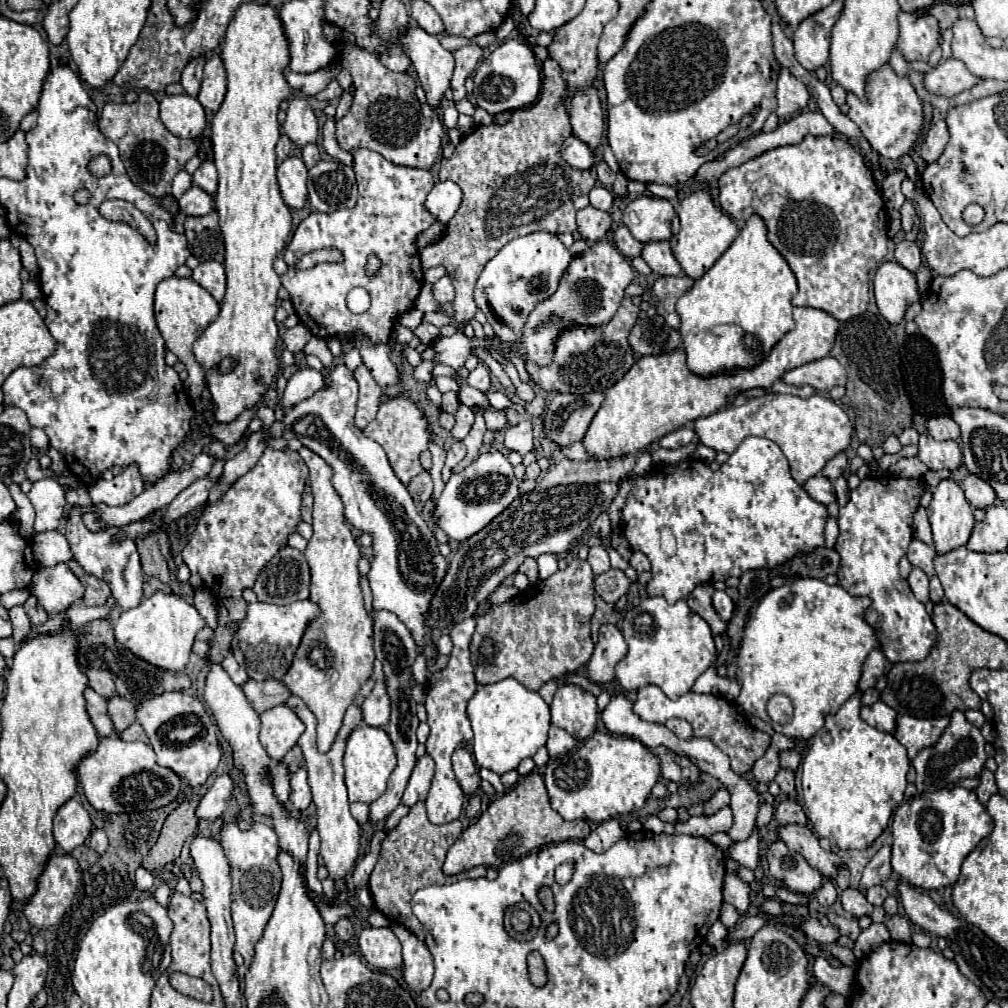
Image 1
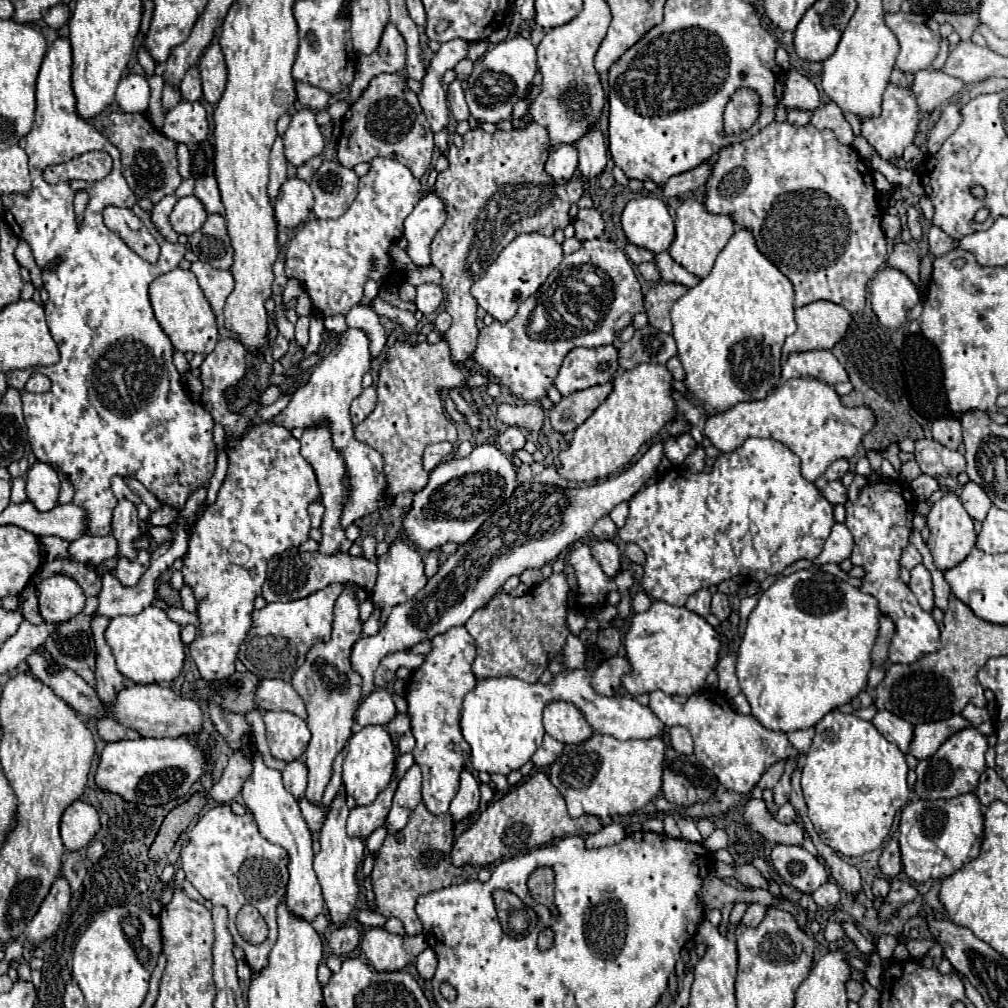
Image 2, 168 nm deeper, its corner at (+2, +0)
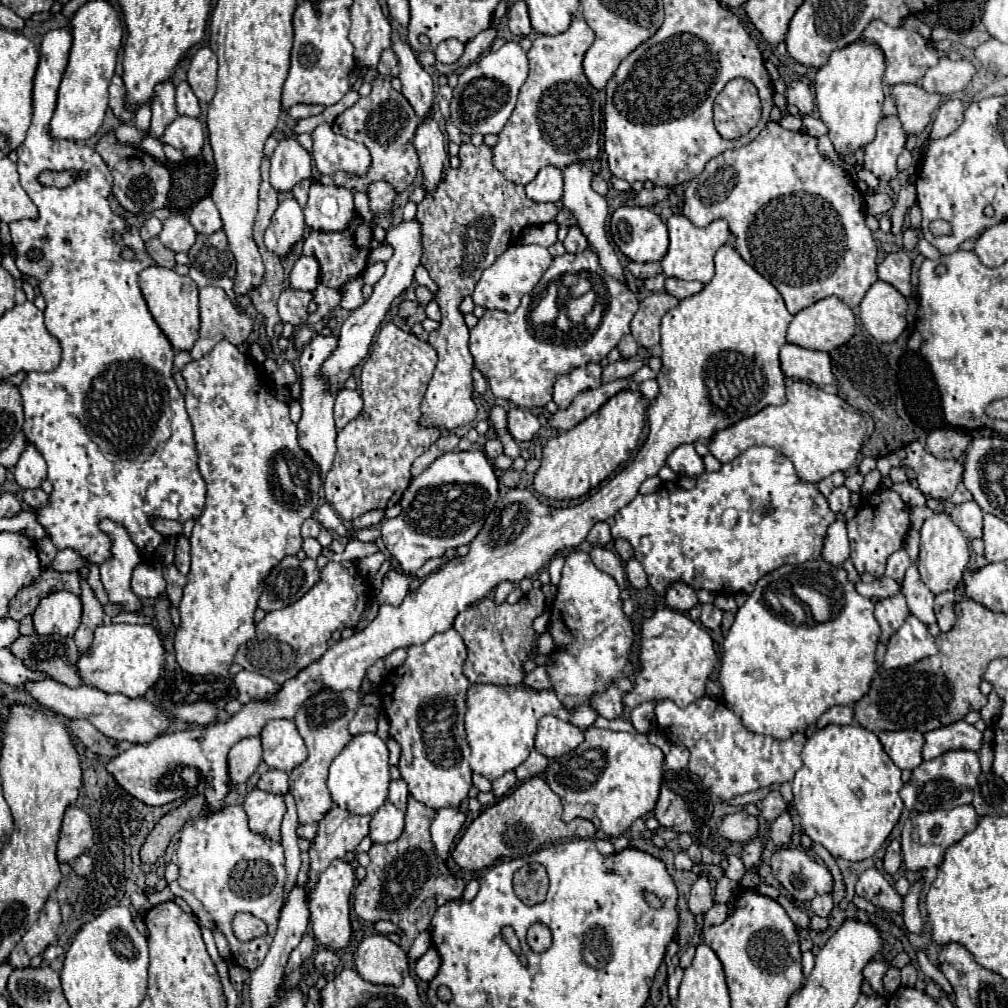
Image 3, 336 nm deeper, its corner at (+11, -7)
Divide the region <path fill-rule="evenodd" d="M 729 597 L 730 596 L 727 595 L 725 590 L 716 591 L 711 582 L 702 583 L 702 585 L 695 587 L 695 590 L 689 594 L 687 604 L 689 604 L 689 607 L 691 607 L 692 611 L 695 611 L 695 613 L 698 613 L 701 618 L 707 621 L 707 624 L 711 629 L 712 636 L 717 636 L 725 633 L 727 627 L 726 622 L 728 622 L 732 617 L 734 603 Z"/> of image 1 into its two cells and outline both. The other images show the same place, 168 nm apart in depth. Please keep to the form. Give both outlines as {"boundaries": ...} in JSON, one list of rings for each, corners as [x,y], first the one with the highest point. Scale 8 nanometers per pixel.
{"boundaries":[[[[711,582],[702,583],[689,594],[687,604],[689,604],[692,611],[695,611],[701,618],[707,621],[712,636],[717,636],[725,633],[727,624],[726,621],[722,621],[713,607],[712,595],[714,595],[714,591],[716,589]]],[[[725,590],[714,591],[714,595],[712,595],[712,604],[715,611],[717,611],[722,621],[726,622],[731,619],[734,610],[734,603],[729,597]]]]}

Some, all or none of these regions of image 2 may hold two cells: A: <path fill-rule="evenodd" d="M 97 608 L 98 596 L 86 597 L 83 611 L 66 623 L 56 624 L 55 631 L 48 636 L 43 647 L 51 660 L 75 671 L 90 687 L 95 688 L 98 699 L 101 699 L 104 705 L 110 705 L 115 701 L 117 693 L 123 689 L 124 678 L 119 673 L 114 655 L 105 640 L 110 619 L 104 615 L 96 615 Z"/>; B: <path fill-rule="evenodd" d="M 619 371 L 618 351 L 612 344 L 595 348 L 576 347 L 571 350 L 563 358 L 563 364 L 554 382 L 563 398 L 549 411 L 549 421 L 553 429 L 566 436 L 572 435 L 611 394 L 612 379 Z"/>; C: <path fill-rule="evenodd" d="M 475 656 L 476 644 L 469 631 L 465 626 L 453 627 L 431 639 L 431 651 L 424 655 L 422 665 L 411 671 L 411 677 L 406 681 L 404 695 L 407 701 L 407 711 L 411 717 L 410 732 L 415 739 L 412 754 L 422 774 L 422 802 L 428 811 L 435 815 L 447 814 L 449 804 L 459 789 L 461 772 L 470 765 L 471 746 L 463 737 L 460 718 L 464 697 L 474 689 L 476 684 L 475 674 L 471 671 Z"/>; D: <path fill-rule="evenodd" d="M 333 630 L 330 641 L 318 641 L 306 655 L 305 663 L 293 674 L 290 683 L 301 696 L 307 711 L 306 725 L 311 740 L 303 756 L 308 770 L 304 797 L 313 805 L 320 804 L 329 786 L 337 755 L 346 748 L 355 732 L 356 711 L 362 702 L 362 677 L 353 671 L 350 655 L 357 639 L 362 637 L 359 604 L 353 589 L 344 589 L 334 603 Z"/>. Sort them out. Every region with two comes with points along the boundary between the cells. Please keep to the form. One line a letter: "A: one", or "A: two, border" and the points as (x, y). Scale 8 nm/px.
A: two, border (95, 614), (89, 624), (95, 648), (94, 686)
B: two, border (611, 381), (608, 380), (600, 384), (575, 390), (563, 397)
C: one
D: one

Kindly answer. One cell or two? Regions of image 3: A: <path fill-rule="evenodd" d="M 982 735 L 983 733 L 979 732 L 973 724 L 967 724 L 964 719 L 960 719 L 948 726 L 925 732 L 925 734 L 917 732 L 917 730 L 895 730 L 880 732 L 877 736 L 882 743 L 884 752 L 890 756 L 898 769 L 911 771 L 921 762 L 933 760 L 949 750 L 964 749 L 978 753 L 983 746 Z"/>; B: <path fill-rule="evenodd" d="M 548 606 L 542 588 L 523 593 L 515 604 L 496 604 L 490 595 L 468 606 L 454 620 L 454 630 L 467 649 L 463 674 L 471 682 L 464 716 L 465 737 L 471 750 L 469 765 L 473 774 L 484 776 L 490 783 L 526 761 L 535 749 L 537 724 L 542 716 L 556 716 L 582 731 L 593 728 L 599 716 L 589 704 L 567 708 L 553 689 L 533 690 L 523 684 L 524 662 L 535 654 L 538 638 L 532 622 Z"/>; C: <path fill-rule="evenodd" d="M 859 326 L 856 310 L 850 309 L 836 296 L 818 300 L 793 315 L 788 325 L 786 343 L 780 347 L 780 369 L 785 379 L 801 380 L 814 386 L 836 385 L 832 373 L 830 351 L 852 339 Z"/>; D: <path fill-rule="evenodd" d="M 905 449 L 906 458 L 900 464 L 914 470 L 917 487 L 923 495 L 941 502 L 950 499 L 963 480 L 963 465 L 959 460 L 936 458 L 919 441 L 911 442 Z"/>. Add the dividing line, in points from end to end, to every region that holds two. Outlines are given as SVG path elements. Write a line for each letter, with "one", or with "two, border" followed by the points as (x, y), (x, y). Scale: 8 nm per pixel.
A: two, border (923, 734), (923, 745), (920, 748), (922, 761)
B: two, border (471, 683), (494, 683), (496, 685), (522, 683)
C: two, border (786, 343), (807, 348), (828, 353)
D: one

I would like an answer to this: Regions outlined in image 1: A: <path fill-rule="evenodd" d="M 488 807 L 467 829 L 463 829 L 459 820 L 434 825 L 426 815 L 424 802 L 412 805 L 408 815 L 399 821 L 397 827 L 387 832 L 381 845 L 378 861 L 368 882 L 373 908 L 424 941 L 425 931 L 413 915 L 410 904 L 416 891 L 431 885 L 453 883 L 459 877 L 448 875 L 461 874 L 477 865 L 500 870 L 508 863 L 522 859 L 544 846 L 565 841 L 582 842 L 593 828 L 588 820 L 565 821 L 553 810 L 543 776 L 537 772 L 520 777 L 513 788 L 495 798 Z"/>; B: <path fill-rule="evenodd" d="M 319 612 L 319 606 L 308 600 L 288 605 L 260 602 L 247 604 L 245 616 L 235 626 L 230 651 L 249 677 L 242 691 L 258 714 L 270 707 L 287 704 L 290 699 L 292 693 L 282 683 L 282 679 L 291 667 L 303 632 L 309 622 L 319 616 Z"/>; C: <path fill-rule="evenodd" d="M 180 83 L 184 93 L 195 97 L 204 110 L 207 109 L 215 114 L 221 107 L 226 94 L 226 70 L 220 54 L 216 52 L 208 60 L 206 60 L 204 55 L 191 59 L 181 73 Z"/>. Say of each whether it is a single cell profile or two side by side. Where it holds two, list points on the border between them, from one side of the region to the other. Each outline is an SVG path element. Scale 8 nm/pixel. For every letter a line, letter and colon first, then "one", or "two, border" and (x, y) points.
A: two, border (464, 829), (447, 849), (441, 865), (442, 872), (447, 875)
B: two, border (249, 679), (259, 681), (267, 678), (276, 678), (281, 680)
C: two, border (206, 60), (201, 79), (196, 98)

